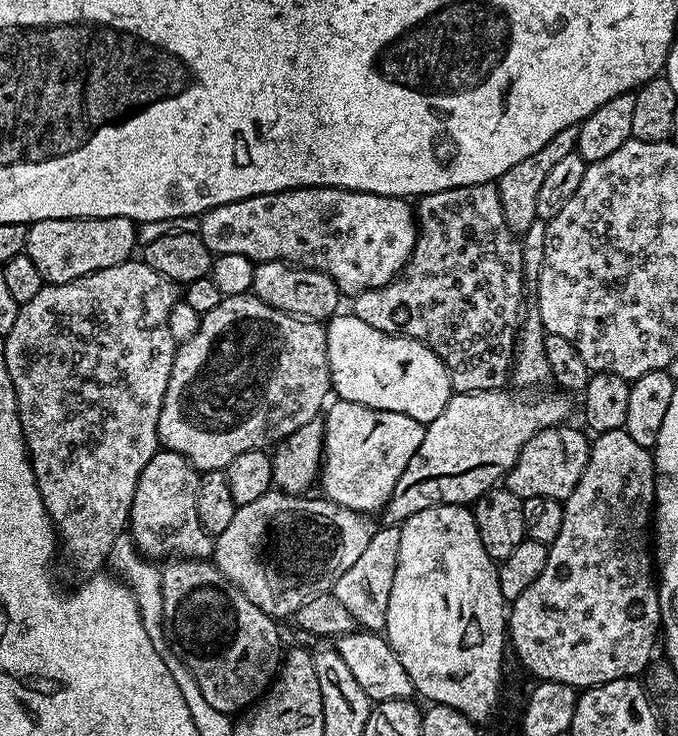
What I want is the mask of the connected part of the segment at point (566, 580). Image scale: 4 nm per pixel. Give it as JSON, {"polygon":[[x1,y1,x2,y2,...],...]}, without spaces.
{"polygon":[[623,428,601,432,595,439,591,441,586,470,582,470,582,478,578,478,578,486,574,486,568,499,563,501,562,530,558,530,558,538,554,538,554,542,548,545,548,557,542,574,538,578,534,578,533,584,523,594,518,594,518,598,511,601,510,611,506,616,506,632,510,637,510,648,511,651,512,648,516,651,521,666,526,671,533,672,537,681,566,682,577,690,593,688,615,680,639,677,654,659,652,647,655,646,656,640,658,644,658,633,662,628,660,589,658,576,654,571,654,552,650,547,650,525,654,520,654,505,656,503,656,466,653,453,647,448,638,446,638,442,634,442,634,438,630,438,630,434,625,432]]}

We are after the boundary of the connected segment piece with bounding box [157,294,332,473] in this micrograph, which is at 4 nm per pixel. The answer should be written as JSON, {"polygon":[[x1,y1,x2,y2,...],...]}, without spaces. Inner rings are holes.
{"polygon":[[251,294,225,296,214,310,201,315,197,332,176,349,157,422,158,440,167,451,182,453,198,472,224,470,238,454,255,448,267,449,306,426,306,422,317,419,329,399,331,386,323,323,274,310,274,306,266,306,266,302],[242,316,266,316,282,322,288,346,282,352,282,362,266,402,246,424,224,434,224,320]]}

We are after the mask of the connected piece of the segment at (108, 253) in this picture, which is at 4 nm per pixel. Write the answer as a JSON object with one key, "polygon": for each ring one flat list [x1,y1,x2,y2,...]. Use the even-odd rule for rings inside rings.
{"polygon":[[118,215,101,220,33,220,28,225,24,251,45,282,60,284,73,282,106,267,118,266,129,260,135,248,137,251,137,221]]}

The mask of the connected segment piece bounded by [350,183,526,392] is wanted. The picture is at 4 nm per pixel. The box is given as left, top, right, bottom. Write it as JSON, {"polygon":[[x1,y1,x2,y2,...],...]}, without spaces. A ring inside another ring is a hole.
{"polygon":[[491,183,429,192,419,197,415,213,418,221,416,241,403,270,389,284,356,295,351,301,351,315,362,318,362,322,366,322,366,326,374,326,374,330,382,330,391,336,409,336,427,344,428,349,446,366,456,392,495,392,503,389,509,383,513,366,526,279,521,241,517,233,506,226,500,189]]}

